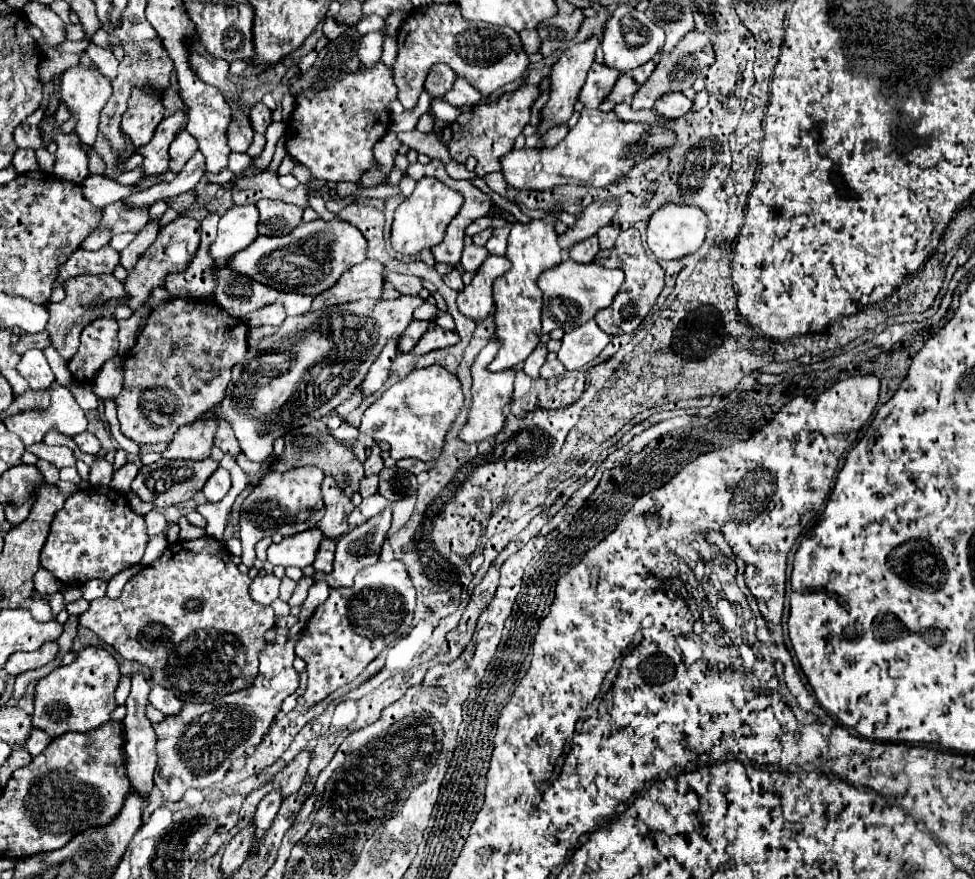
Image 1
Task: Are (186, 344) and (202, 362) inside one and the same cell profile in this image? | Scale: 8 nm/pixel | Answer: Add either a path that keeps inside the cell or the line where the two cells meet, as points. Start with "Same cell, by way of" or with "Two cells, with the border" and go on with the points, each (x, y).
Same cell, by way of (190, 355)

